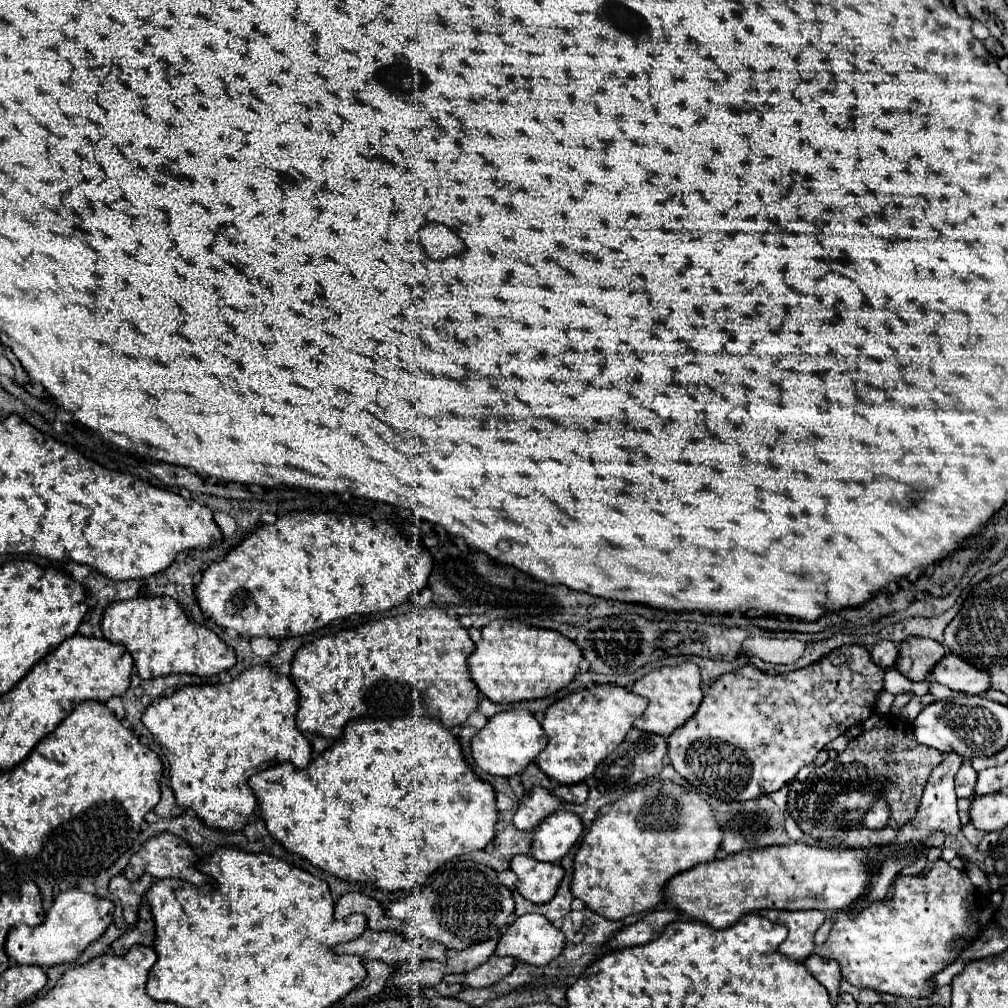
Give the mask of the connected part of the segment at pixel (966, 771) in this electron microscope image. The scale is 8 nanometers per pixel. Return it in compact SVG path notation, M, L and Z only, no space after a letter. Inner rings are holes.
M963 763L955 775L957 797L973 797L975 783L977 783L977 773L973 771L973 767L969 763Z

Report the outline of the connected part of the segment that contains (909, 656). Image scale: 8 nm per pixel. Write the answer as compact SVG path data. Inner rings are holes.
M911 639L911 643L903 643L903 647L899 647L895 667L909 681L925 681L943 655L945 647L941 643L935 643L933 639Z

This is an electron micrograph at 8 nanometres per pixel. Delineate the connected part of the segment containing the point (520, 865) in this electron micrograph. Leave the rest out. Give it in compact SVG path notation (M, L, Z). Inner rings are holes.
M515 855L511 869L517 875L517 891L531 903L549 903L565 875L561 865L543 863L531 855Z

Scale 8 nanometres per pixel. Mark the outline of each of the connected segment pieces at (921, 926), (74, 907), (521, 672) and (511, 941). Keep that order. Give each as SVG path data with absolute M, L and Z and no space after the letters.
M939 859L927 877L899 875L891 901L875 901L855 917L849 917L847 911L837 911L827 941L817 945L815 953L837 959L843 979L853 987L923 999L937 989L933 977L963 951L955 947L955 941L967 939L971 943L977 939L979 913L977 889L967 873Z
M67 889L57 895L53 907L49 909L45 921L37 927L17 925L9 931L5 951L21 965L53 967L61 963L73 963L83 949L99 939L113 921L113 903L109 899L85 893L81 889Z
M495 619L481 631L481 641L477 643L473 655L469 657L469 671L473 681L477 683L479 691L493 703L519 703L519 701L533 701L533 699L543 699L559 689L567 687L573 677L579 671L581 663L581 649L567 637L563 637L557 631L547 631L547 629L537 629L537 627L525 627L515 619Z
M529 913L507 927L497 945L497 955L509 955L527 965L547 965L561 955L563 947L563 931L555 929L543 915Z

